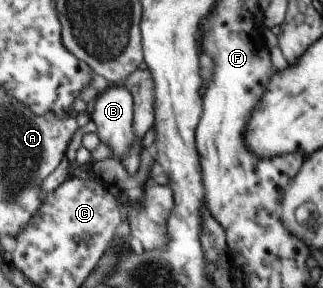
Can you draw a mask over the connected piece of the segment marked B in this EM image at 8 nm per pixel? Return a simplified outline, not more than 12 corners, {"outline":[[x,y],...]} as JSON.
{"outline":[[109,85],[91,104],[96,134],[113,157],[135,144],[132,91]]}

